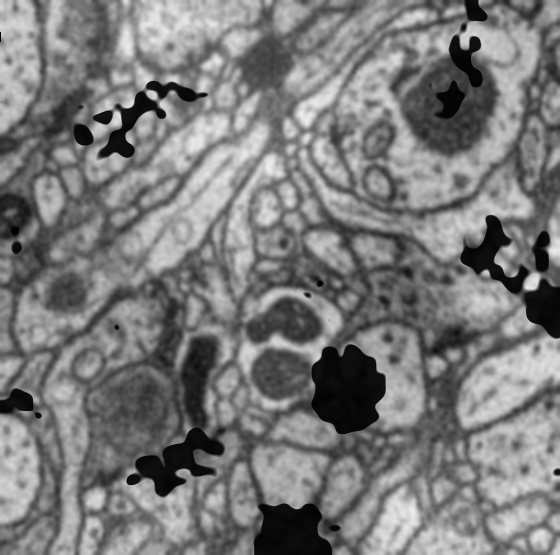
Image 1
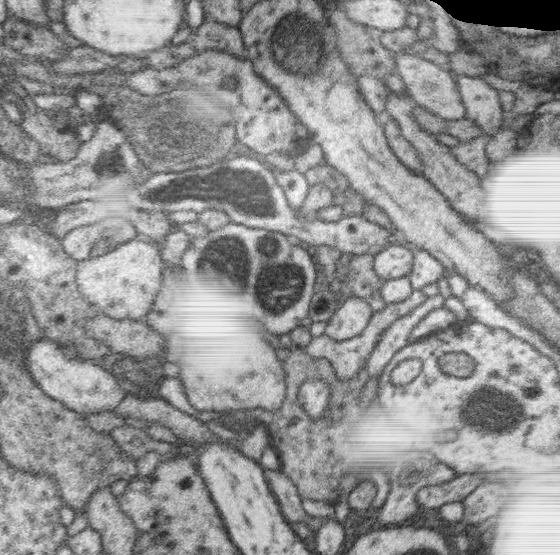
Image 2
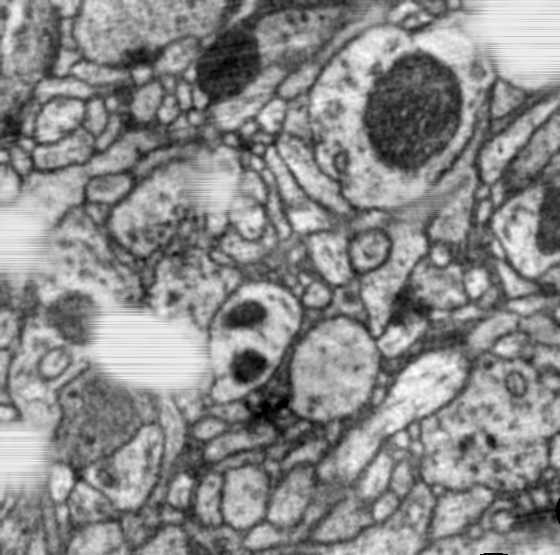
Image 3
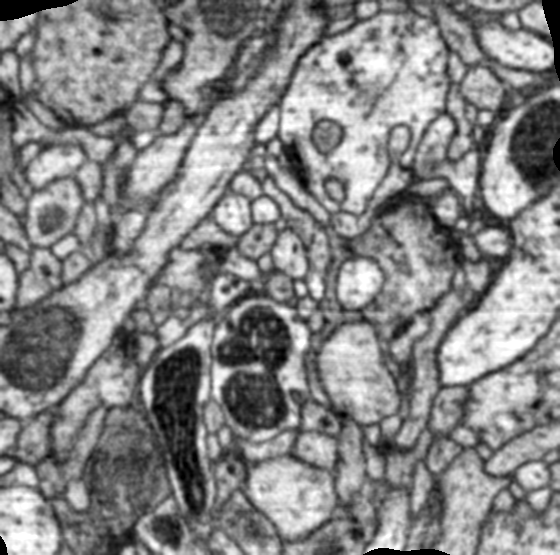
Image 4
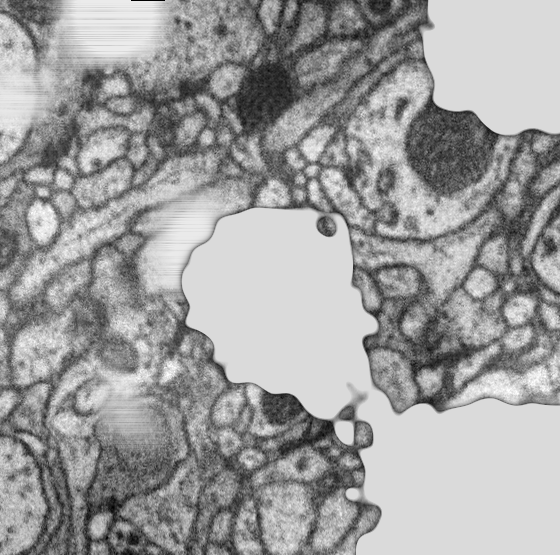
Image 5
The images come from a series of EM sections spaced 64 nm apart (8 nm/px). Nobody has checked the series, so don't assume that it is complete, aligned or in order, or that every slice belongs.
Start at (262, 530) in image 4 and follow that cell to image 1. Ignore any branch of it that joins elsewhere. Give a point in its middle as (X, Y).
(246, 509)

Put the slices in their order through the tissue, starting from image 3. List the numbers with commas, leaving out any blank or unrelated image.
3, 5, 1, 2, 4

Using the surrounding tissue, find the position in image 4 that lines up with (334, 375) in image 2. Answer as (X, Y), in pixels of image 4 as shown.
(338, 264)

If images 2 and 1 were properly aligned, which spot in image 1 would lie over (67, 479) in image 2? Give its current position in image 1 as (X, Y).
(475, 551)

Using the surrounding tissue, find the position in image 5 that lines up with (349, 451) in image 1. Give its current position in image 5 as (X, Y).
(347, 479)

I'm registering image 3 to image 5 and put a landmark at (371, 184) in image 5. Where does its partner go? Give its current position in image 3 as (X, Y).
(333, 151)

